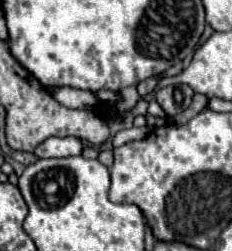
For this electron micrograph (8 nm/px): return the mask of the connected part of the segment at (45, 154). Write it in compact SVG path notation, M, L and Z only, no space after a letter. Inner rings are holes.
M52 138L52 140L44 140L40 146L36 146L34 154L38 158L78 156L78 154L82 154L82 142L76 138Z

